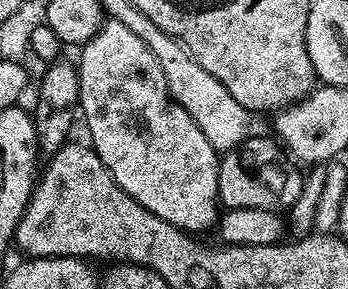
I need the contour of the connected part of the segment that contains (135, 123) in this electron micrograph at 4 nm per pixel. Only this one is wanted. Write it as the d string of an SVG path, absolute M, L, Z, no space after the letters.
M105 18L89 43L83 44L84 51L78 58L80 73L80 102L78 104L82 123L88 126L87 138L90 146L96 150L102 165L114 177L114 181L138 205L150 209L162 221L170 221L170 225L179 227L189 233L209 231L215 228L221 214L218 206L218 173L221 156L206 141L206 133L198 129L198 125L168 94L166 77L150 49L130 33L126 25L117 19Z

